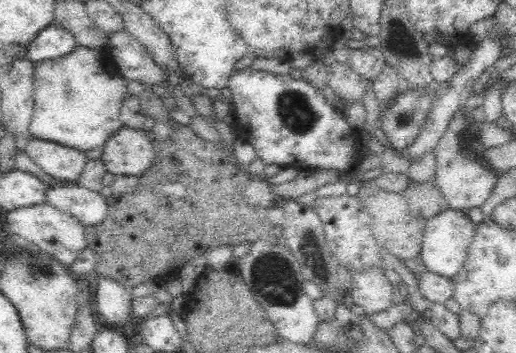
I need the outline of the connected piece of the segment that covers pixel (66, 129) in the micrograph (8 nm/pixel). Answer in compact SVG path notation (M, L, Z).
M77 45L67 55L37 62L33 72L35 91L33 116L28 128L30 138L48 140L84 152L102 148L106 140L123 127L120 110L129 94L124 83L126 79L110 64L110 54L104 48L84 45Z

